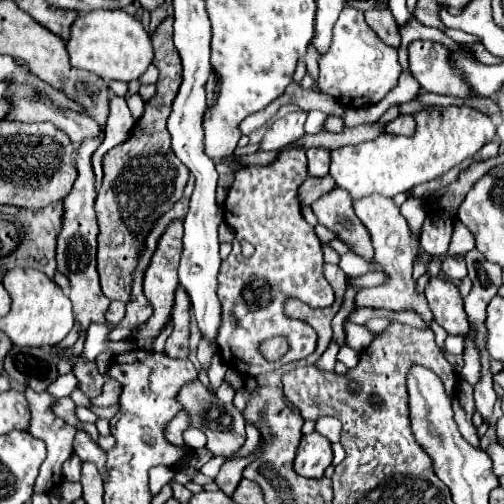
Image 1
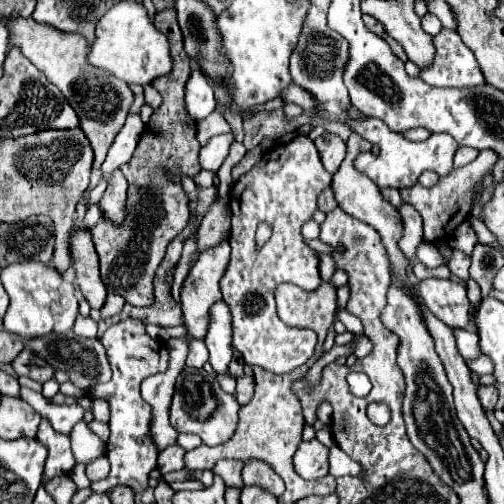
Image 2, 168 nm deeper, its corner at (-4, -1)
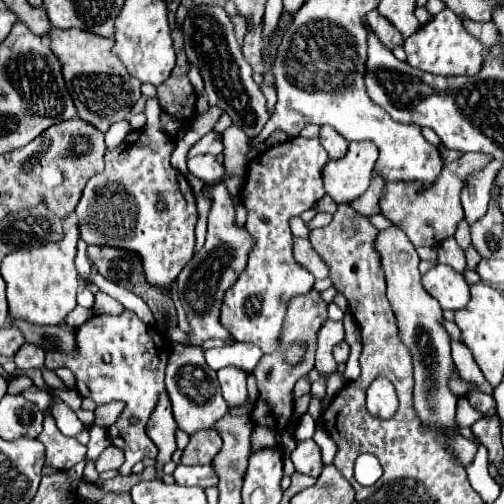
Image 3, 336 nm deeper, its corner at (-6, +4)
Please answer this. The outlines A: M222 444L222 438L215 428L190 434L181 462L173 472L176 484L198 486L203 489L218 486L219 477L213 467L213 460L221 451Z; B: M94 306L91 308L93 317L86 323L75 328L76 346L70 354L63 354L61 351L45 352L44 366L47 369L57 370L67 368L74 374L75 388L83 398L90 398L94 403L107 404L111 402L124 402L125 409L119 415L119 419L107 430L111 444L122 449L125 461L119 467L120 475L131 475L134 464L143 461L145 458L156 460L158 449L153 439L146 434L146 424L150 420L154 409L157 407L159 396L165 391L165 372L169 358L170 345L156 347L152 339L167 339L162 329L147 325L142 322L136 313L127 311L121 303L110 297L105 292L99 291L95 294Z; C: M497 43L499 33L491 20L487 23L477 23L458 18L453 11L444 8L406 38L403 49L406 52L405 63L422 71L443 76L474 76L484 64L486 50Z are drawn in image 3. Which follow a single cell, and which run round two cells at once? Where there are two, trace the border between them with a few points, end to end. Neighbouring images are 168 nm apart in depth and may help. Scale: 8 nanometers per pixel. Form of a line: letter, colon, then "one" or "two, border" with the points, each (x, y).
A: two, border (181, 462), (189, 465), (196, 465), (198, 463), (212, 464)
B: two, border (124, 310), (115, 315), (107, 313), (93, 314)
C: two, border (461, 18), (463, 26), (481, 43), (485, 50)

